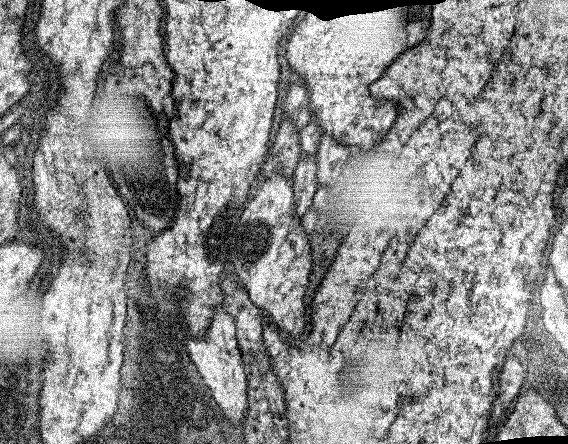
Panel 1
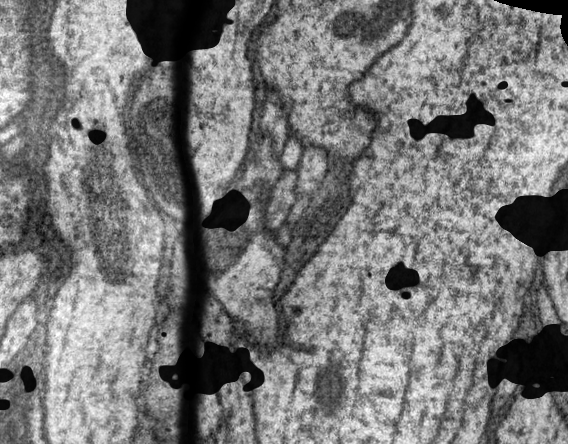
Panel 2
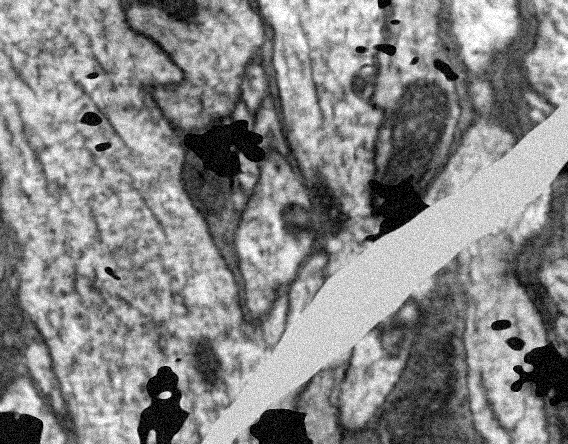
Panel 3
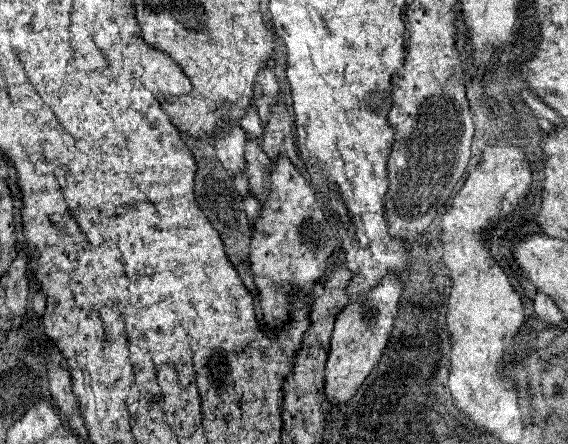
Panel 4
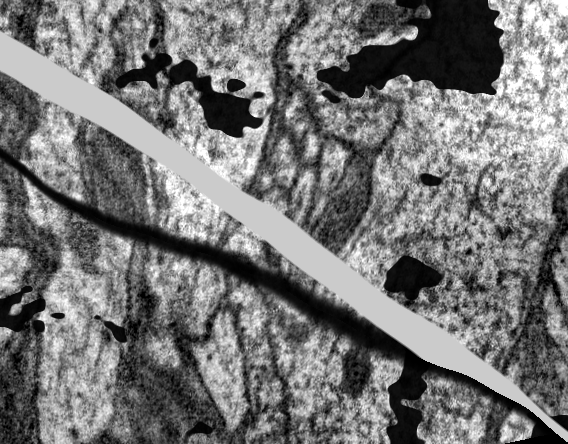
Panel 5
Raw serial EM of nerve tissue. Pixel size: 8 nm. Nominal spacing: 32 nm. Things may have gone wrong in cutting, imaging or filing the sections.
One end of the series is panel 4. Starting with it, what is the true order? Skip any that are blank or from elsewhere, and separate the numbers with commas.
4, 3, 1, 5, 2

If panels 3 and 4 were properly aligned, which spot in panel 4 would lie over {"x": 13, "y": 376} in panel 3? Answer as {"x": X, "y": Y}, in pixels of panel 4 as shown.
{"x": 31, "y": 394}

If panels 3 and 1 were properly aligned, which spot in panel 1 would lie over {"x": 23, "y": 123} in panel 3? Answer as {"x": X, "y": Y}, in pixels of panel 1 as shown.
{"x": 528, "y": 139}

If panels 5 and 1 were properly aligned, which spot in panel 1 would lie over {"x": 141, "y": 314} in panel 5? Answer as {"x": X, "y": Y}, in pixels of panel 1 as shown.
{"x": 140, "y": 319}

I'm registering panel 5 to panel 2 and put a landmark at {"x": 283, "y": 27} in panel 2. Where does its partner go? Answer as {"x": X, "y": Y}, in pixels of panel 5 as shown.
{"x": 310, "y": 29}

